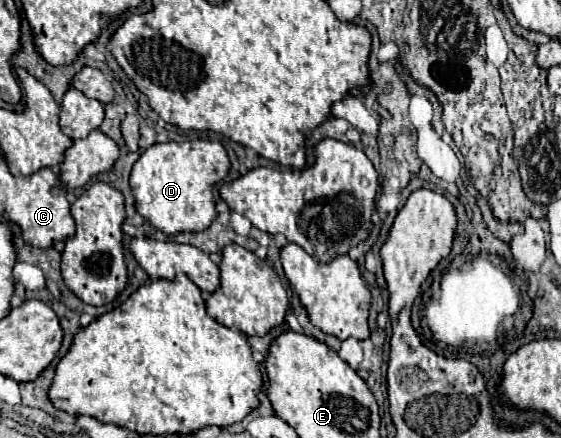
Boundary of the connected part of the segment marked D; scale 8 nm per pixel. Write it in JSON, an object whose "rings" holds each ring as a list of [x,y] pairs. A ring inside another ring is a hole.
{"rings":[[[185,141],[185,143],[155,143],[145,149],[133,165],[129,185],[135,195],[137,211],[165,235],[199,233],[209,229],[217,219],[213,201],[213,187],[231,171],[227,151],[213,141]]]}

